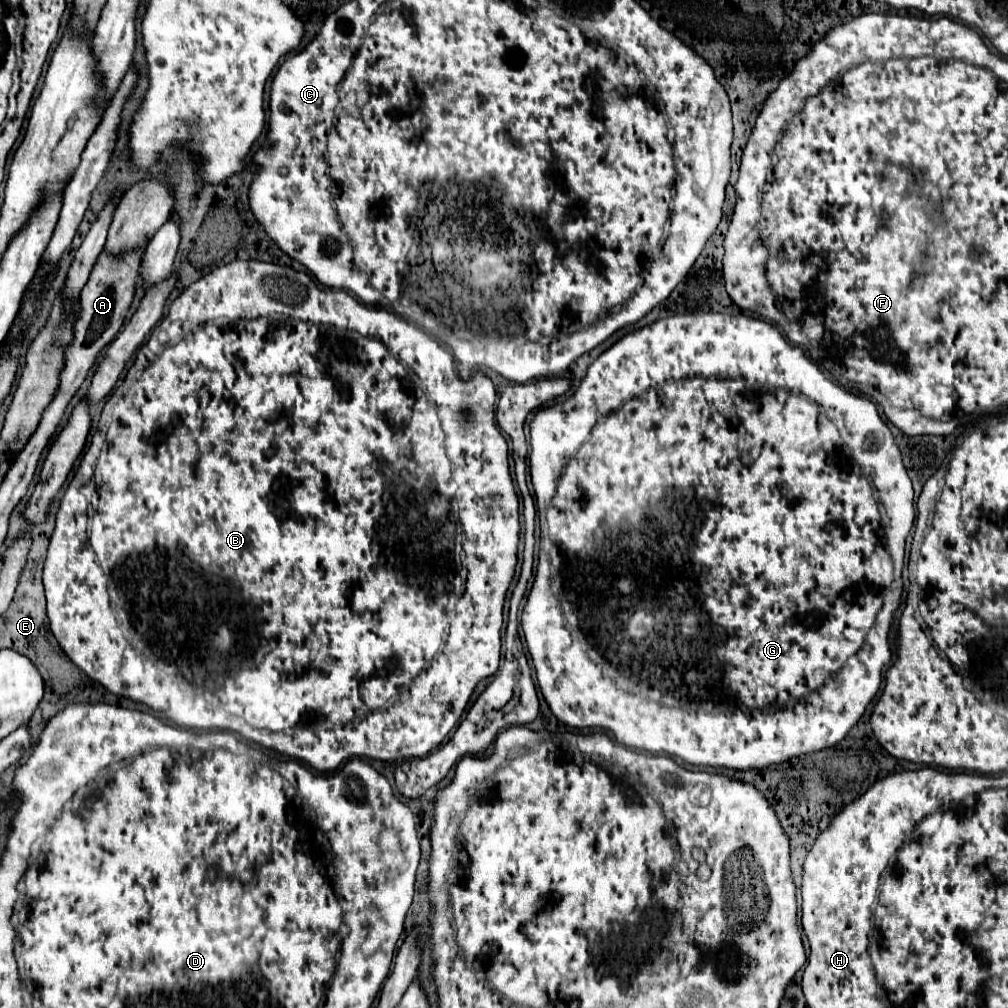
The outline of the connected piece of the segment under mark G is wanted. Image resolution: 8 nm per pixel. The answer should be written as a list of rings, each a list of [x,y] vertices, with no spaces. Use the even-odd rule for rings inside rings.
[[[714,312],[672,315],[648,327],[642,327],[634,333],[628,333],[588,367],[582,385],[572,397],[536,413],[536,417],[530,423],[530,477],[536,491],[538,509],[544,511],[550,505],[550,509],[546,511],[548,537],[550,543],[558,549],[560,563],[558,563],[558,573],[552,573],[554,577],[554,593],[552,593],[550,557],[548,553],[540,553],[536,579],[532,583],[522,613],[522,629],[530,657],[534,661],[540,691],[558,721],[576,729],[600,727],[604,731],[610,731],[616,737],[616,741],[626,747],[642,749],[648,753],[666,753],[690,765],[728,767],[740,771],[762,769],[766,765],[782,763],[790,757],[832,747],[838,741],[842,741],[848,735],[848,731],[858,723],[868,703],[878,693],[882,683],[882,669],[890,663],[892,657],[889,643],[892,629],[890,627],[894,624],[894,611],[901,604],[899,600],[903,595],[901,579],[906,538],[914,522],[912,481],[902,465],[900,449],[896,447],[888,425],[880,419],[876,405],[870,399],[850,393],[842,386],[828,381],[822,375],[822,371],[806,357],[802,347],[788,343],[770,323],[750,319],[744,315],[724,317]],[[874,501],[880,501],[884,515],[878,513],[878,505],[874,505]],[[602,587],[606,589],[606,609],[610,615],[604,613]],[[606,617],[618,617],[620,625],[624,625],[624,633],[616,635],[618,619],[606,621]],[[728,631],[738,637],[736,647],[728,645],[730,637],[724,637],[728,635]],[[716,635],[720,643],[714,645]],[[620,637],[624,641],[626,639],[632,639],[632,643],[636,641],[636,651],[634,645],[622,643],[624,647],[622,667],[620,667]],[[714,647],[716,647],[716,659],[722,667],[714,667]],[[584,653],[594,663],[588,661]],[[614,679],[622,689],[630,693],[614,685]]]

